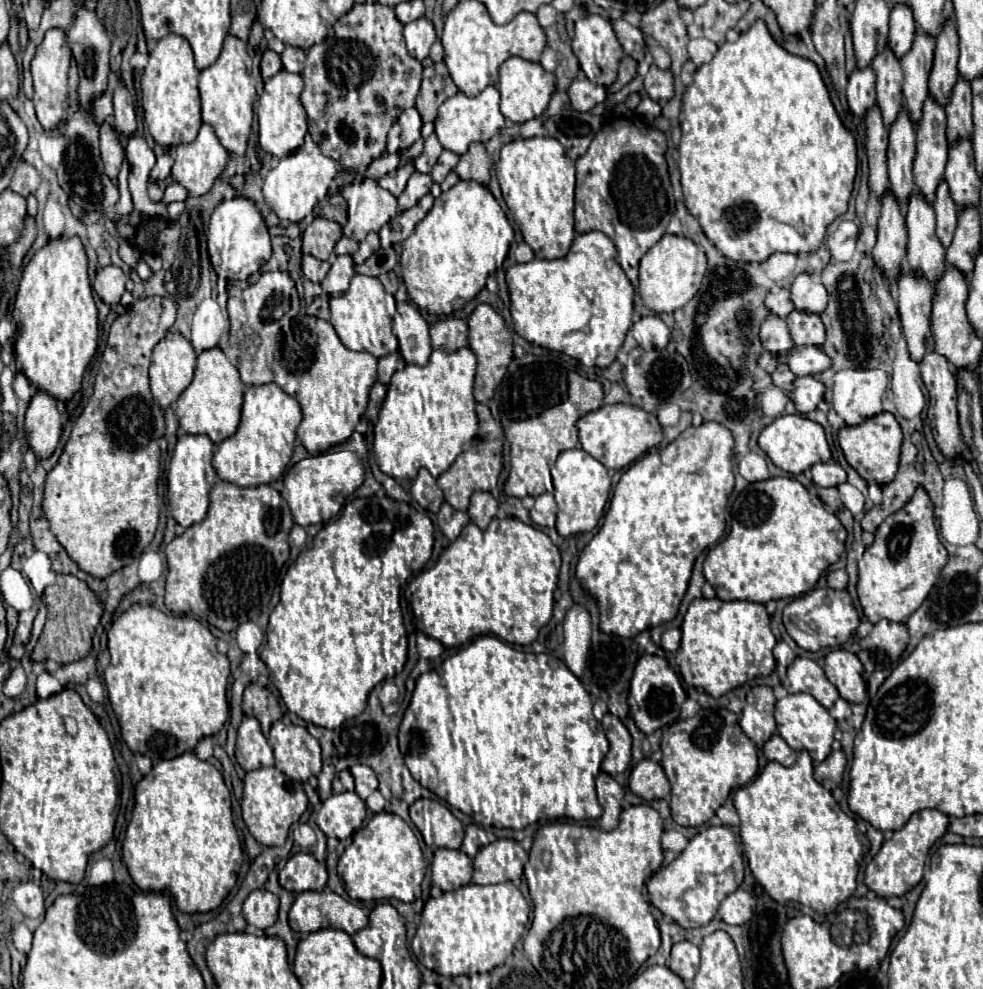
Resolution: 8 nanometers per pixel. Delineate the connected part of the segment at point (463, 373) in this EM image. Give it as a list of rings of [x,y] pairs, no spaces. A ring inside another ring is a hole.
[[[469,347],[457,349],[453,353],[435,349],[431,353],[429,365],[425,365],[425,375],[393,375],[385,401],[379,409],[373,441],[373,453],[383,473],[395,479],[415,479],[417,471],[425,467],[433,477],[439,477],[451,467],[459,453],[471,447],[471,441],[477,435],[477,415],[473,399],[473,377],[476,368],[477,359]]]

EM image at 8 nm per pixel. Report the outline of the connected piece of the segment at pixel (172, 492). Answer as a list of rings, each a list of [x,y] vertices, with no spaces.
[[[207,435],[179,437],[167,475],[167,499],[173,519],[183,527],[191,527],[193,523],[199,523],[207,517],[209,491],[217,481],[217,473],[211,465],[211,459],[213,459],[213,443]]]

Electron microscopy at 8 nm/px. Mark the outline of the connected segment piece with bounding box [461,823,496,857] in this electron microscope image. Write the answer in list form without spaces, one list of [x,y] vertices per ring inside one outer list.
[[[467,825],[465,827],[465,835],[463,839],[463,845],[461,845],[461,851],[467,853],[469,857],[475,857],[475,853],[479,851],[479,847],[485,847],[487,843],[492,843],[496,840],[496,836],[479,827],[479,825]]]

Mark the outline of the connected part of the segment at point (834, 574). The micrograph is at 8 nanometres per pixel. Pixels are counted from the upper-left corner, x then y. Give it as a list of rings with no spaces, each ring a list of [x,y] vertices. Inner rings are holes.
[[[835,569],[827,575],[827,585],[831,589],[845,589],[847,587],[847,571],[845,569]]]

